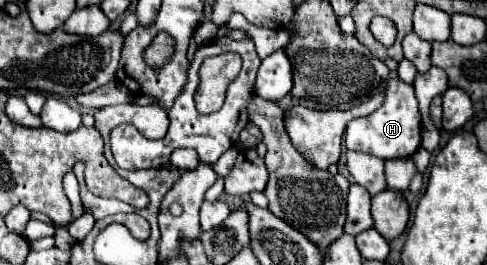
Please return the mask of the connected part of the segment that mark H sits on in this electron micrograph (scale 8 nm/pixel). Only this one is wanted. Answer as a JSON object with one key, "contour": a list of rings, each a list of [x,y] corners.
{"contour":[[[400,78],[388,80],[384,104],[368,116],[350,120],[346,126],[344,142],[346,142],[348,150],[372,154],[382,160],[412,156],[420,148],[420,142],[422,142],[422,122],[420,122],[414,88],[406,82],[402,82]]]}

